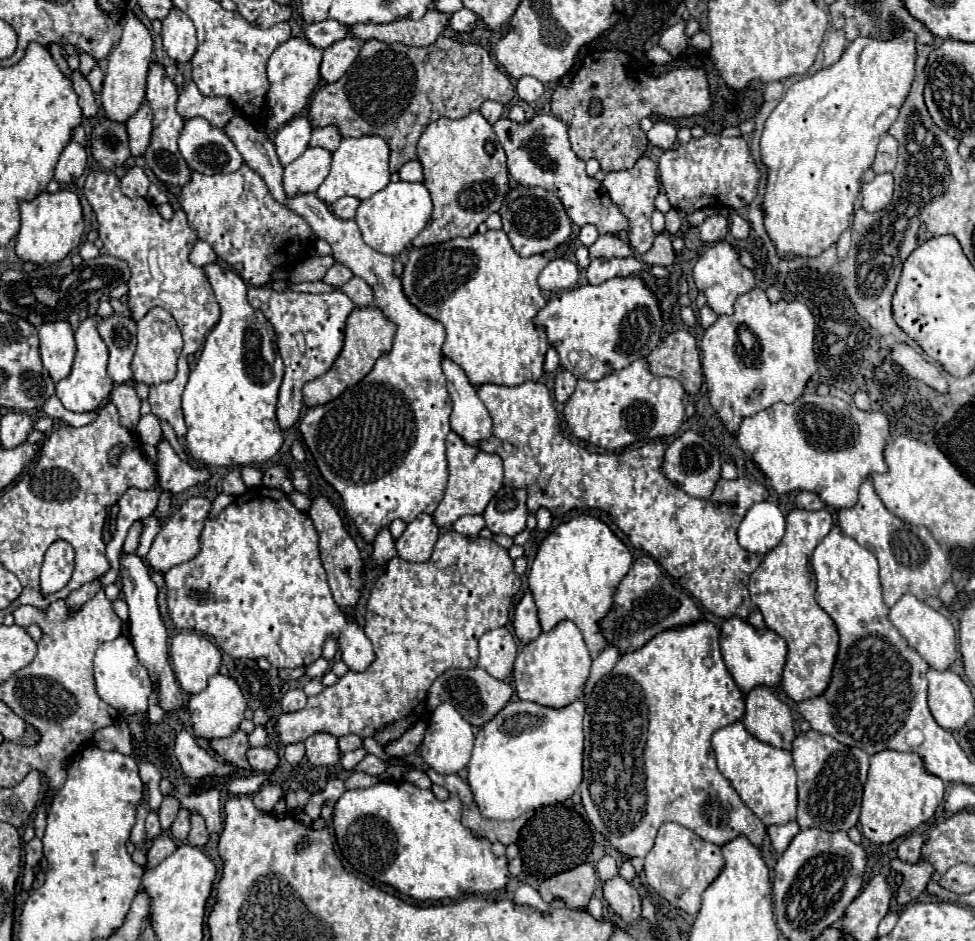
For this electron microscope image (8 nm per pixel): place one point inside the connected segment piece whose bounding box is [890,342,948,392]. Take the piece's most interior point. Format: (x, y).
(914, 365)

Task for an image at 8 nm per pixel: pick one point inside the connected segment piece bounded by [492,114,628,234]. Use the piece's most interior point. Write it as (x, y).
(539, 153)

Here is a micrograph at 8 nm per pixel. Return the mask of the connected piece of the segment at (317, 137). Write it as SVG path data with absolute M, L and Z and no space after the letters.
M324 126L324 128L314 128L310 146L322 146L322 148L334 152L340 142L342 142L340 130L336 126Z

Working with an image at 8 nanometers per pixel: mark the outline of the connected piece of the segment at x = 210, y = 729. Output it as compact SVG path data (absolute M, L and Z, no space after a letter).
M216 674L208 680L206 690L202 690L200 694L194 694L188 702L188 710L192 714L192 726L194 726L194 734L206 740L214 740L214 738L224 738L224 736L232 736L232 732L238 730L240 722L244 720L244 712L246 712L246 700L244 694L240 690L240 686L230 678L230 676L222 676Z

